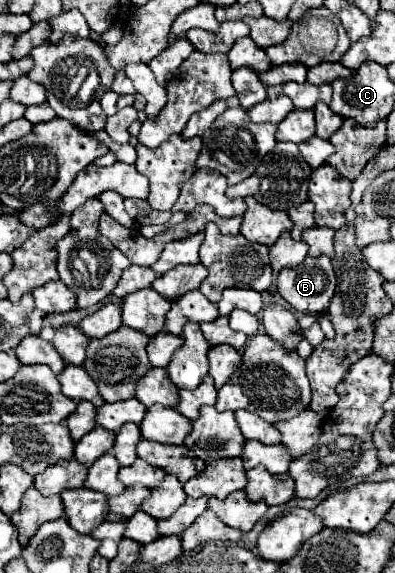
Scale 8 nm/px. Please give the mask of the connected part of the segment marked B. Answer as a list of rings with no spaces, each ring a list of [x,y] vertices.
[[[306,257],[302,265],[282,269],[278,293],[298,311],[324,313],[334,295],[336,275],[328,257]]]

